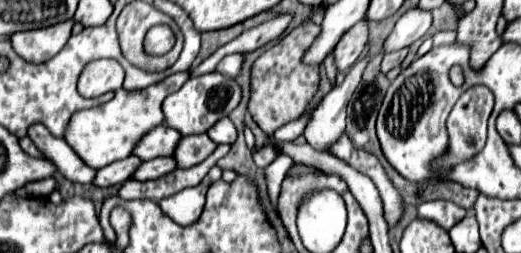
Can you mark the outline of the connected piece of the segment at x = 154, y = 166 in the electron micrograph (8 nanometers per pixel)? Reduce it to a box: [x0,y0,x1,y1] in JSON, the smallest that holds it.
[132,156,178,180]

